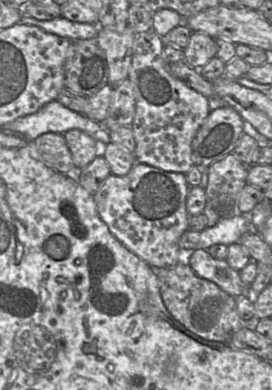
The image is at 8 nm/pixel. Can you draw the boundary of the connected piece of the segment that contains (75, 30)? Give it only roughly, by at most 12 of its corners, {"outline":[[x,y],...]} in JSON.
{"outline":[[23,16],[19,23],[68,38],[94,39],[99,25],[63,17],[38,20]]}

